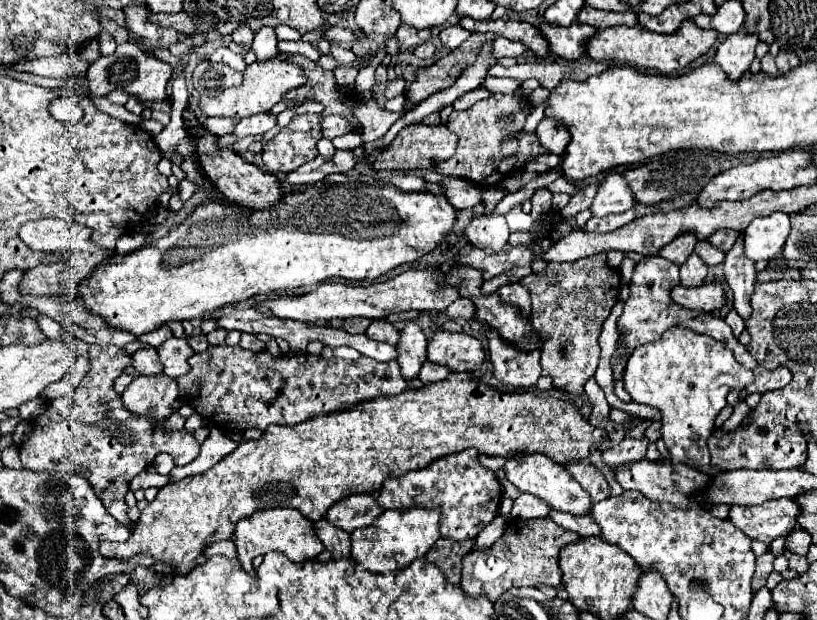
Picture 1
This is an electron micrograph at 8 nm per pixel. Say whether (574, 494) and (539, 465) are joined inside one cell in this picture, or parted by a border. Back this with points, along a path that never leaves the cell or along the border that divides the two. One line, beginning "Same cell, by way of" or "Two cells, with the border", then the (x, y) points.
Same cell, by way of (561, 483)

